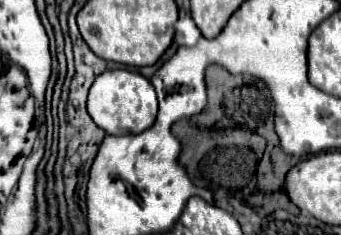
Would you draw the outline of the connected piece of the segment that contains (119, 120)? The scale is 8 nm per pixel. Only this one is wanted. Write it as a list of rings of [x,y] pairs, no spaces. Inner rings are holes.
[[[117,68],[107,70],[97,76],[95,84],[89,90],[87,98],[87,110],[93,118],[93,122],[103,128],[107,134],[119,136],[119,134],[139,134],[153,126],[157,118],[157,96],[151,80],[143,78],[139,72]]]

